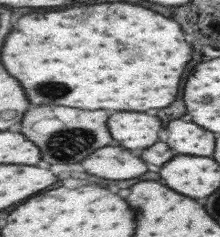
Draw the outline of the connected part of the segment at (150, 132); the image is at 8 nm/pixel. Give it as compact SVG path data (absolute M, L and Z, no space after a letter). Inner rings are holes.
M115 113L111 117L111 133L119 145L127 149L147 149L159 141L163 121L149 113Z

